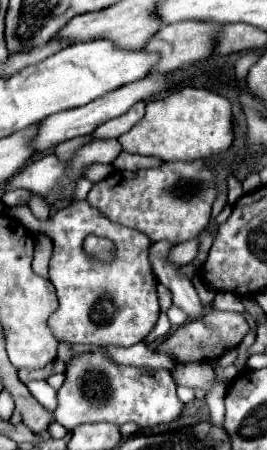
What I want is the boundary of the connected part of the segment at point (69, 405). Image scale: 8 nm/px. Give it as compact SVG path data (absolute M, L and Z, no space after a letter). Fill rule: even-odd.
M89 352L69 360L65 382L57 390L57 408L53 410L53 416L55 422L67 430L73 430L79 424L87 424L85 420L117 420L113 422L117 426L135 422L147 428L157 424L171 424L181 416L181 410L183 402L175 394L175 384L169 370L117 364L101 352Z

